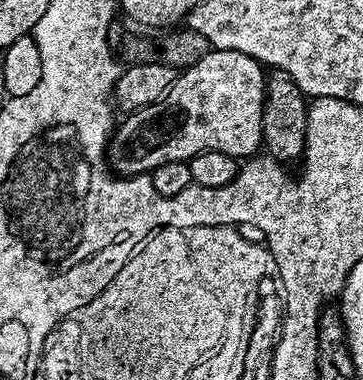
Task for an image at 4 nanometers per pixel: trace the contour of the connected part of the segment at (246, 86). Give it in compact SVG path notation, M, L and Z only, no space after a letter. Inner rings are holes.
M212 49L209 55L205 55L205 59L201 59L201 63L193 63L193 67L182 70L176 76L175 82L171 85L171 89L161 99L157 99L157 103L149 103L149 107L141 107L137 111L126 114L122 119L123 122L114 126L109 144L105 149L105 156L109 162L110 168L116 174L124 177L138 177L140 175L150 174L151 170L161 167L161 163L173 163L174 161L191 160L193 155L204 153L205 151L225 151L225 155L236 159L250 159L260 152L263 144L263 86L265 84L265 69L258 61L254 61L249 55L245 55L241 51L229 51L228 49Z

